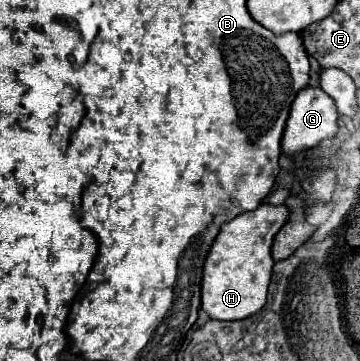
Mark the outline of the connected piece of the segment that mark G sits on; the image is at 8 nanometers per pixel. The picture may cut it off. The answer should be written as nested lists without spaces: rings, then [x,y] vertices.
[[[306,86],[298,92],[298,96],[294,98],[294,104],[290,106],[290,116],[286,120],[286,128],[282,136],[282,150],[286,154],[294,154],[304,148],[314,148],[324,138],[334,138],[336,132],[338,132],[338,110],[334,100],[320,88]]]

